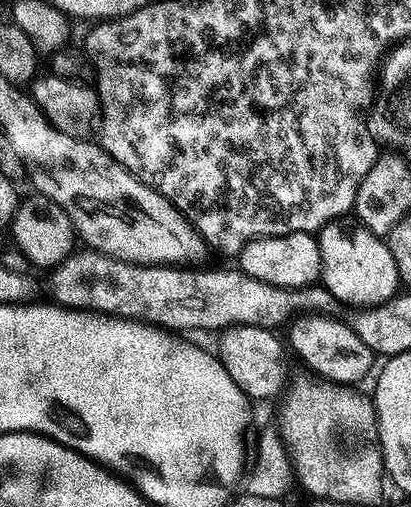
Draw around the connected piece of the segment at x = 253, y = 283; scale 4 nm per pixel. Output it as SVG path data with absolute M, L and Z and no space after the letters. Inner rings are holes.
M72 252L50 273L52 278L48 281L48 289L52 292L51 300L65 309L124 317L127 321L142 321L164 331L212 329L215 325L261 325L264 329L275 330L276 325L283 326L299 311L325 315L333 312L332 293L320 283L302 289L283 289L248 277L236 267L184 269L188 267L173 267L168 263L135 265L132 261L119 261L117 257L108 257L104 253L83 252Z

